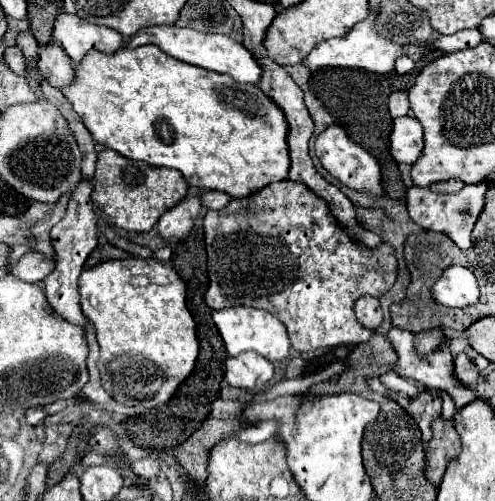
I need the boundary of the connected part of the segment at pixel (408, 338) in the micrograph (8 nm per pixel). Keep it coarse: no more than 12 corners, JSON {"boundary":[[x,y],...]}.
{"boundary":[[394,327],[388,337],[398,375],[452,395],[456,409],[478,397],[454,379],[446,337],[418,357],[412,331]]}

